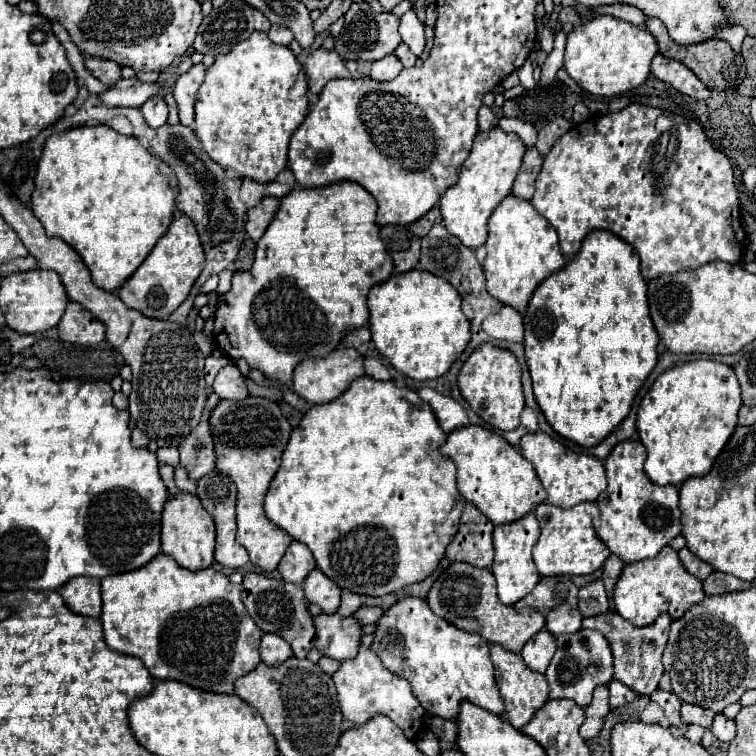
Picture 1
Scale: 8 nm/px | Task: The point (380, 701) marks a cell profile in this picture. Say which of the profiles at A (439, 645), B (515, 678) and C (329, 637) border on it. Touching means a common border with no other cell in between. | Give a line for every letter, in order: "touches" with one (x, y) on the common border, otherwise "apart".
A: touches (399, 675)
B: apart
C: touches (357, 652)

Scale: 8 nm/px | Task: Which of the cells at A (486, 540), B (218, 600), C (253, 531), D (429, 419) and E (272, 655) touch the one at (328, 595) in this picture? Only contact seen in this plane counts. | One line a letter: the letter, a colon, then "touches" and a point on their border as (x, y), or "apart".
A: apart
B: apart
C: apart
D: touches (330, 578)
E: apart

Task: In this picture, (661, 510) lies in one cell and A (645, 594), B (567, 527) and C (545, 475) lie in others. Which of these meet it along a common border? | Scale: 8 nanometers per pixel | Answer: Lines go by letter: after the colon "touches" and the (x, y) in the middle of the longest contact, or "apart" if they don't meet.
A: touches (648, 558)
B: touches (596, 531)
C: touches (607, 481)

